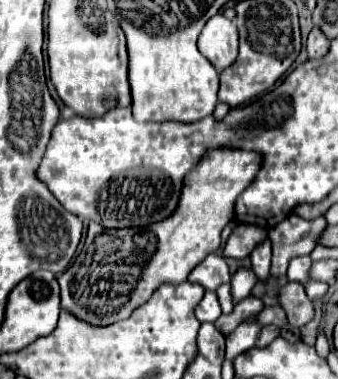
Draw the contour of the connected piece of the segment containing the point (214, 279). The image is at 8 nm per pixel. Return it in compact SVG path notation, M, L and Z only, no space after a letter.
M211 253L189 273L189 281L201 283L207 291L217 291L223 283L231 281L231 275L225 259L219 253Z

